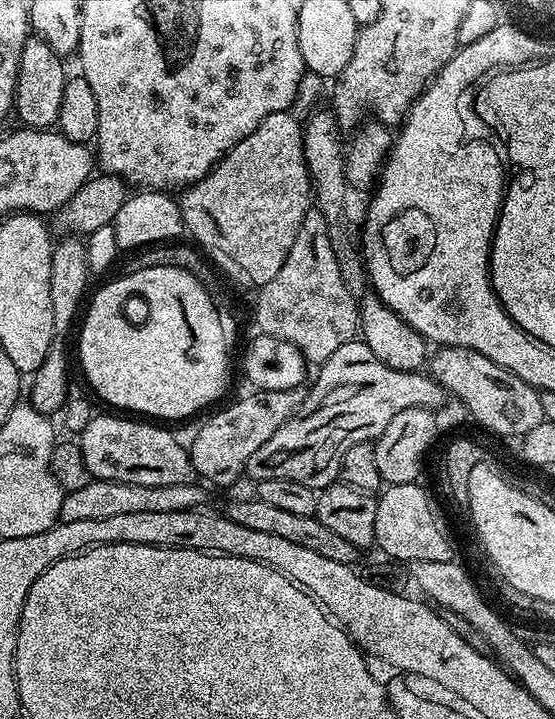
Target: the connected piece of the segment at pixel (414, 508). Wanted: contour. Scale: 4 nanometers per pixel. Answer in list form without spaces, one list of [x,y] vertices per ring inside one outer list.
[[[423,483],[390,484],[379,493],[374,514],[375,547],[385,552],[387,559],[392,562],[446,562],[453,559],[452,540],[444,529],[444,520],[436,513],[428,492]]]

